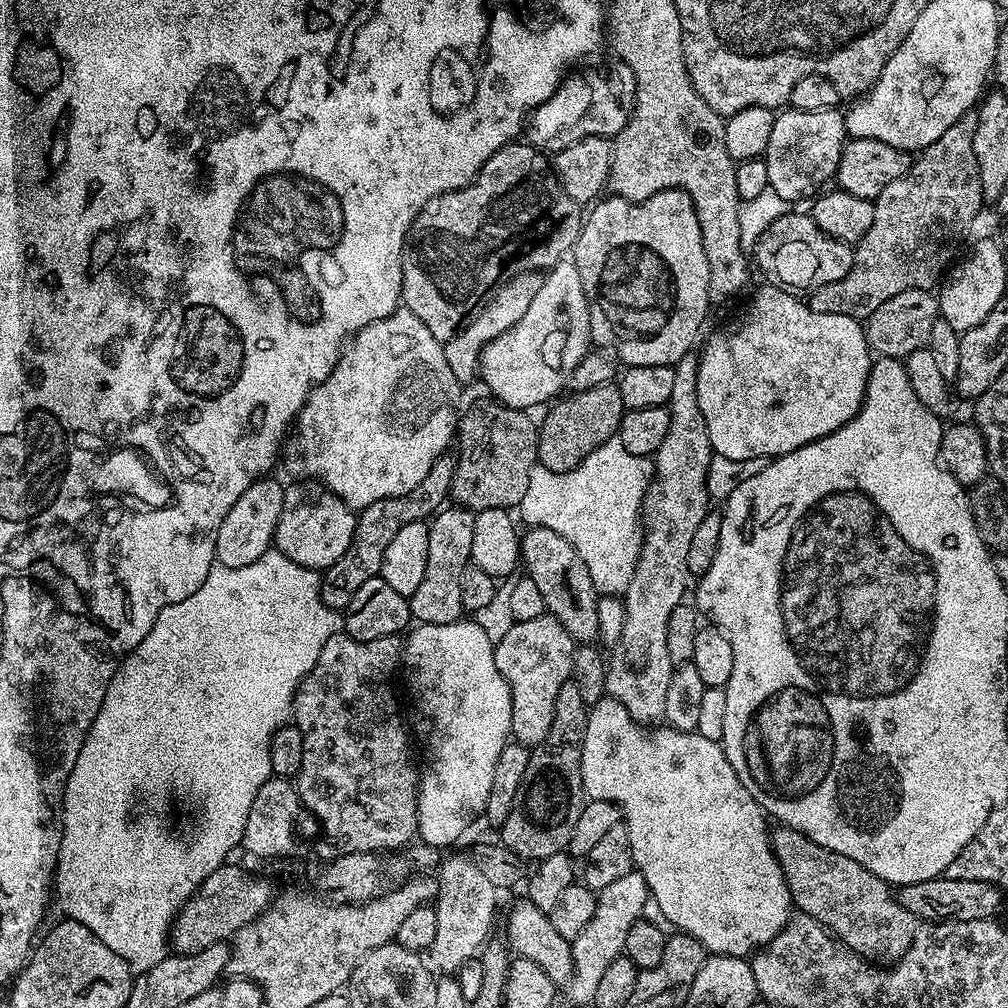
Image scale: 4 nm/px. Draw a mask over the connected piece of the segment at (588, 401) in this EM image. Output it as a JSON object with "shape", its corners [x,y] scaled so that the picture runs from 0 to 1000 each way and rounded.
{"shape":[[[610,380],[589,383],[589,387],[567,389],[553,396],[544,407],[540,418],[537,416],[534,421],[532,455],[551,468],[569,466],[586,448],[593,446],[593,442],[608,436],[615,428],[621,408],[617,391]]]}

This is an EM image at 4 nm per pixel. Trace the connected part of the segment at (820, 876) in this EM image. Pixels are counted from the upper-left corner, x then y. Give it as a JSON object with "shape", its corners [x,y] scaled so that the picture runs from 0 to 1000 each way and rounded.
{"shape":[[[770,819],[765,822],[764,832],[766,846],[776,859],[776,867],[782,876],[786,888],[786,896],[797,908],[808,911],[816,921],[820,921],[834,937],[849,944],[858,952],[866,954],[888,954],[893,952],[902,938],[907,935],[911,914],[899,899],[892,895],[890,886],[875,871],[871,871],[859,859],[847,855],[847,851],[839,851],[839,847],[831,847],[827,843],[819,843],[819,839],[812,839],[804,831],[800,831],[792,823]]]}

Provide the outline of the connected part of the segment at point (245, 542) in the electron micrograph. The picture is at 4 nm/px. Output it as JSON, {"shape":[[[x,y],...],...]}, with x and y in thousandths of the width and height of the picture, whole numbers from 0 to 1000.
{"shape":[[[270,474],[253,476],[248,486],[244,486],[244,490],[240,490],[240,494],[236,494],[232,502],[228,502],[228,510],[220,514],[214,539],[215,560],[229,563],[248,562],[248,558],[256,558],[256,554],[260,554],[260,550],[264,550],[271,543],[276,514],[280,514],[283,481],[266,475]]]}

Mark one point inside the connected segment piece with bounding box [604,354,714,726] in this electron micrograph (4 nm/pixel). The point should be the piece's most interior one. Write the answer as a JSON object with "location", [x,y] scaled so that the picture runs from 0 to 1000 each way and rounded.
{"location":[634,666]}

